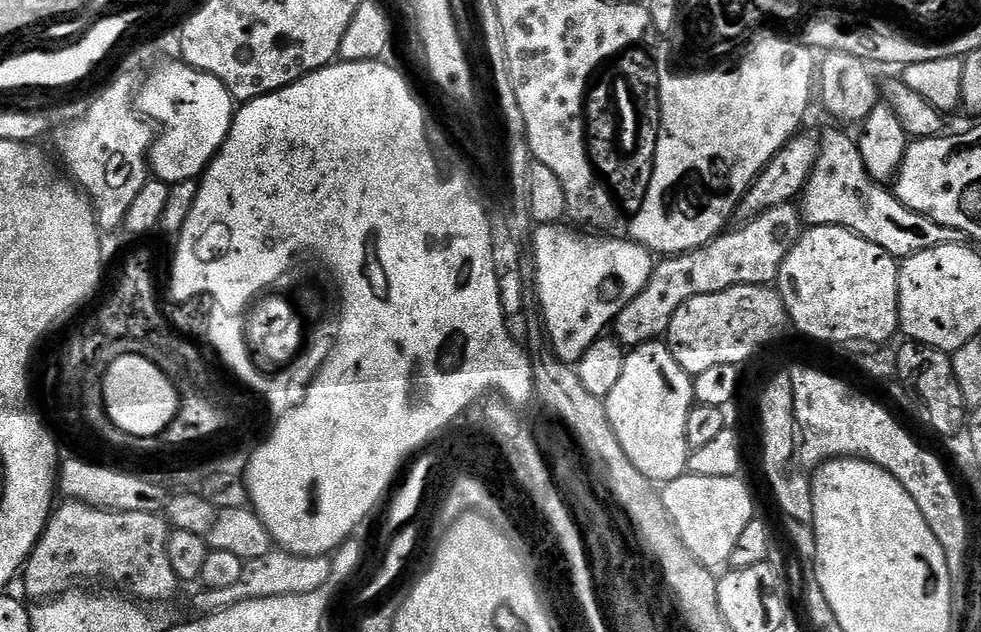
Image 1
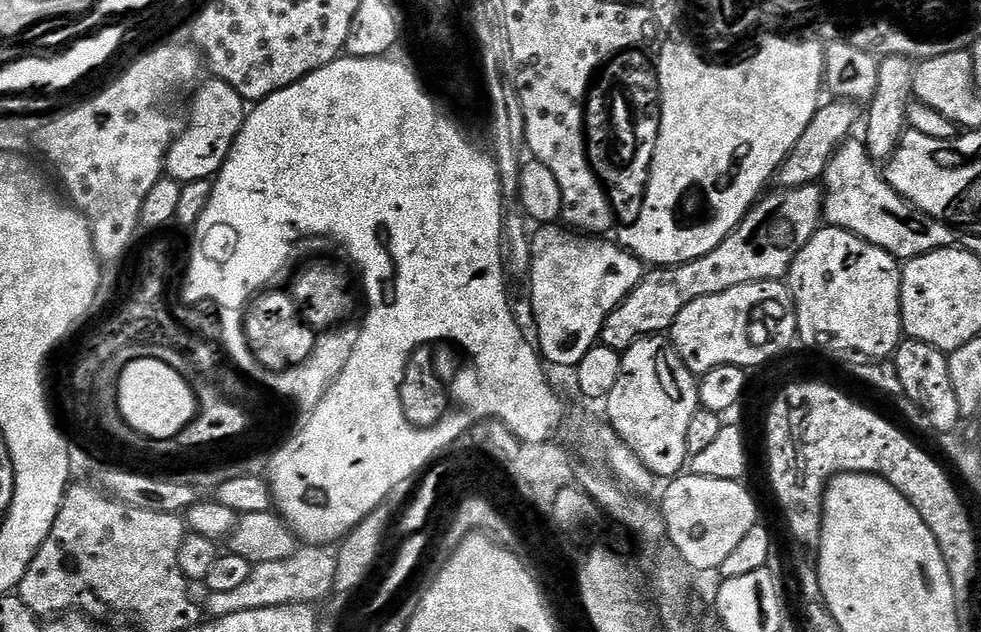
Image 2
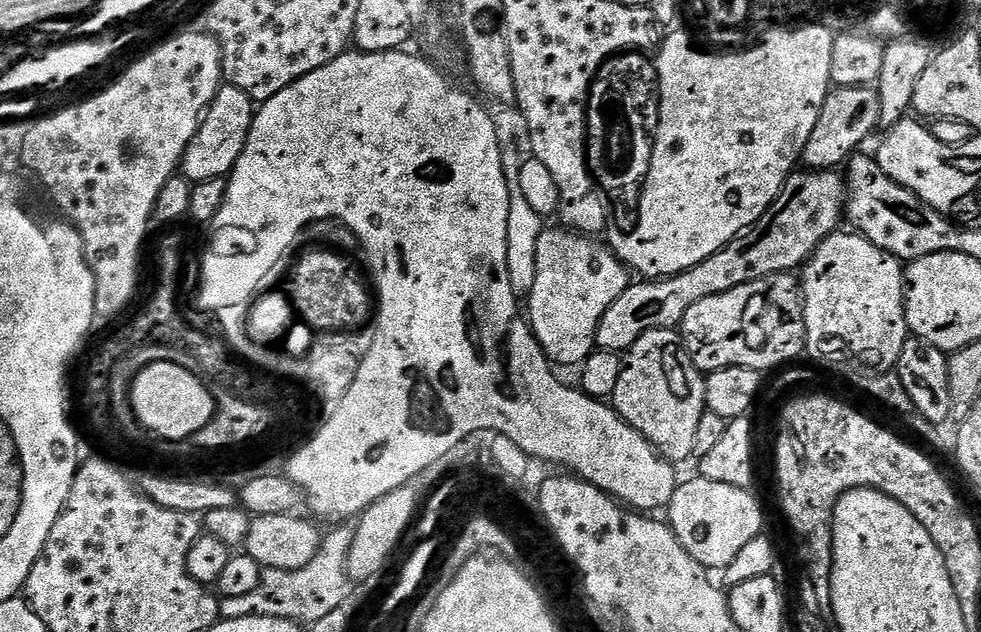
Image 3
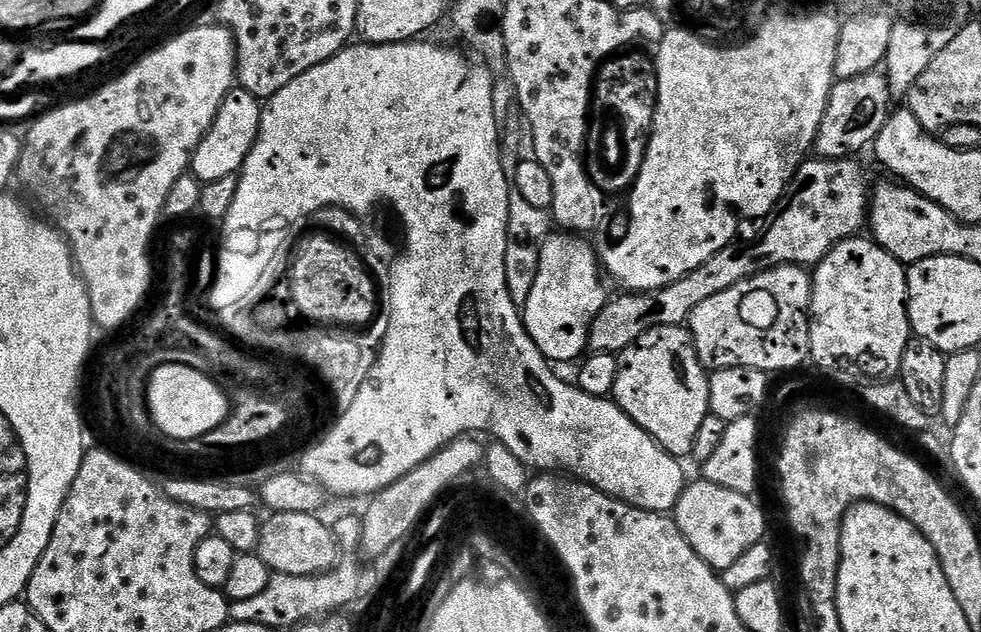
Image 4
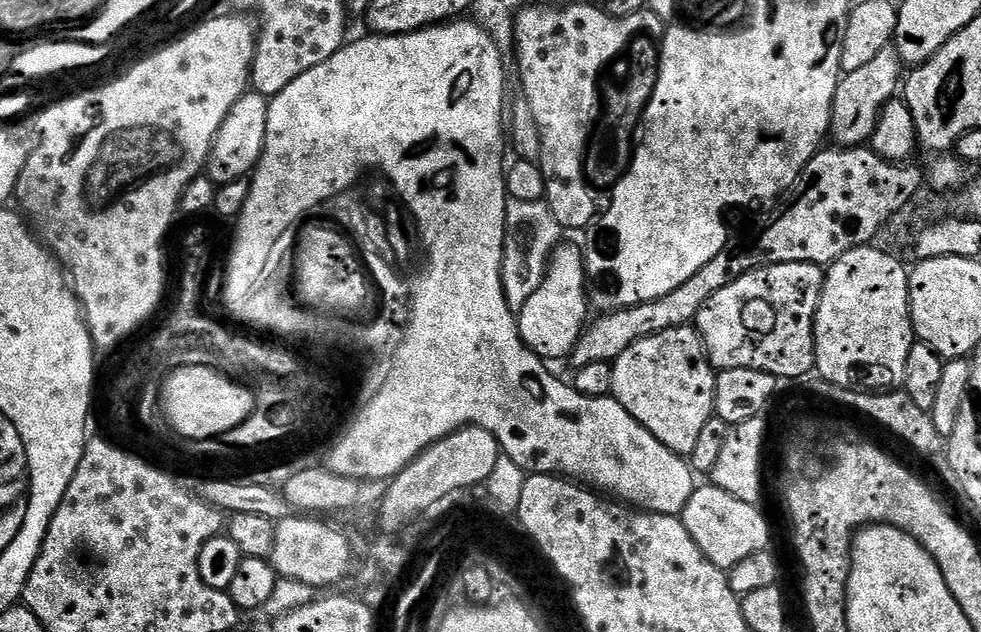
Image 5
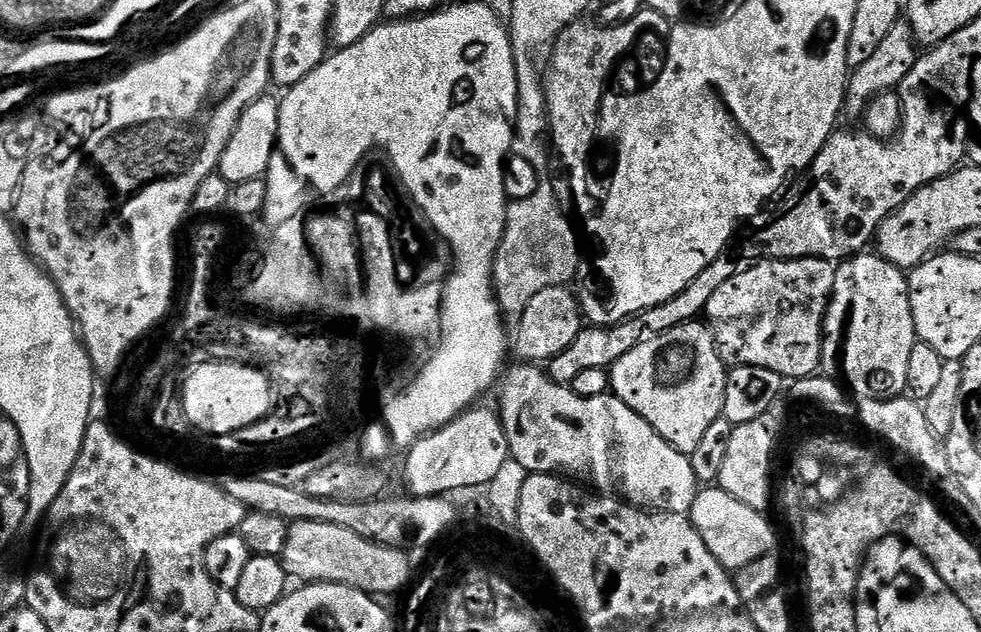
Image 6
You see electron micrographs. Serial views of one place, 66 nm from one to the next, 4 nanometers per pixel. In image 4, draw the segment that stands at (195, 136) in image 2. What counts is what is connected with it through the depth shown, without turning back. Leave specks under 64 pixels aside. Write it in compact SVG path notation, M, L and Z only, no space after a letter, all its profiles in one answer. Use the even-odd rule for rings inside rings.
M239 86L233 87L214 118L212 129L204 135L200 145L192 153L191 175L197 176L203 185L218 182L218 178L237 175L256 144L261 111L261 101L254 94Z

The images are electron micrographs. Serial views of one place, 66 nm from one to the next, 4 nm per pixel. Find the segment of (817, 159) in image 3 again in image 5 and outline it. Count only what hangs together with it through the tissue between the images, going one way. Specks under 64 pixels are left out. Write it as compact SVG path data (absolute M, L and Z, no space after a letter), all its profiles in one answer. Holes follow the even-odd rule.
M890 46L878 54L866 66L861 66L853 72L845 72L840 77L840 85L834 94L832 103L832 126L830 136L839 147L859 148L867 145L872 139L874 130L880 121L882 110L901 91L902 77L906 65L900 61L900 55L895 46Z

